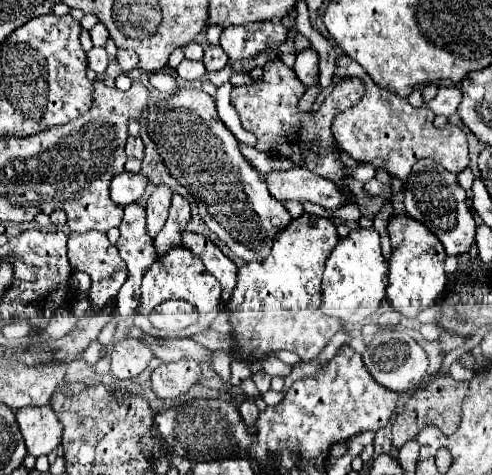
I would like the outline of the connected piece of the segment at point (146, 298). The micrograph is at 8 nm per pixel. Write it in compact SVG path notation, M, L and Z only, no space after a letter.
M181 246L169 250L165 256L159 256L159 262L155 262L155 266L151 266L151 270L147 270L147 274L143 278L141 292L143 292L141 306L137 310L139 314L149 314L151 306L157 306L157 304L171 300L171 298L187 300L197 308L199 320L191 328L187 328L183 332L169 332L169 336L177 336L177 338L189 338L193 334L207 330L211 326L213 318L217 318L219 304L221 304L221 282L205 270L203 262L199 258L195 258L195 254L191 254L191 250L181 248Z

